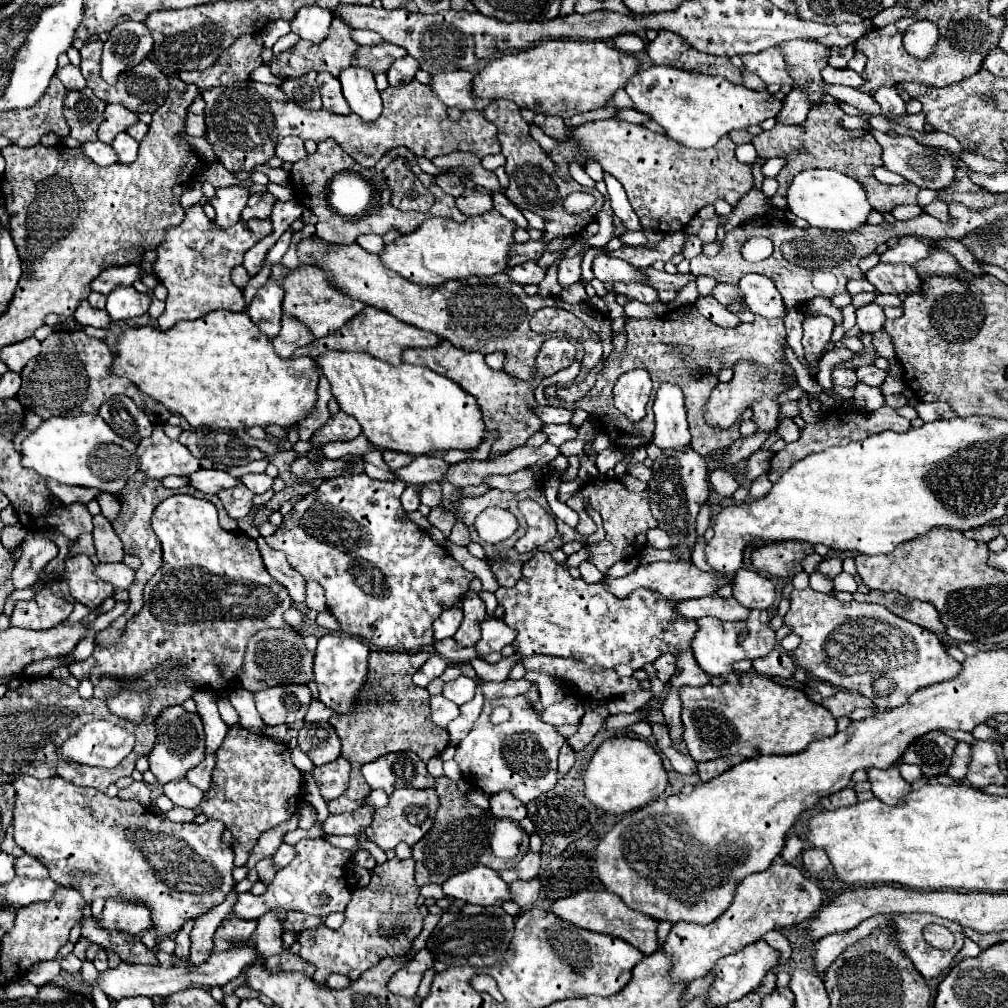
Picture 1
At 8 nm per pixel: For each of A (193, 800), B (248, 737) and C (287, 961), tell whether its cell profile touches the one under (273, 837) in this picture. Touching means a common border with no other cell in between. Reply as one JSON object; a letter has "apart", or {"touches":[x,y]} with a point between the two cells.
{"A":"apart","B":{"touches":[265,831]},"C":"apart"}

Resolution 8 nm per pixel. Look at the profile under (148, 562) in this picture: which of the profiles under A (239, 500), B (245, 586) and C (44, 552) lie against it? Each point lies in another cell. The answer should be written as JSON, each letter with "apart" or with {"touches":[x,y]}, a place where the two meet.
{"A":{"touches":[224,507]},"B":{"touches":[161,554]},"C":"apart"}

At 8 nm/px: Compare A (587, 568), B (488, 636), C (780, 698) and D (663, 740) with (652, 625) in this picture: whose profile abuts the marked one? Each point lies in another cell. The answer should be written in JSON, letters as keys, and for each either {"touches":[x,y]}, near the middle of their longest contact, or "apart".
{"A":{"touches":[589,583]},"B":{"touches":[512,629]},"C":{"touches":[681,704]},"D":{"touches":[668,734]}}

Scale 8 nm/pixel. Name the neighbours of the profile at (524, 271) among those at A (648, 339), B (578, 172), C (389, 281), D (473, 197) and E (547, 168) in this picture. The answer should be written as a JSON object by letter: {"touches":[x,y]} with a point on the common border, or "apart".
{"A":"apart","B":"apart","C":{"touches":[511,280]},"D":"apart","E":{"touches":[522,263]}}

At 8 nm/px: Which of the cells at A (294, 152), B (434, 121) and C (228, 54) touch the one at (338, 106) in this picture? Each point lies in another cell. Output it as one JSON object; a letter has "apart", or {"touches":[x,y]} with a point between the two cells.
{"A":"apart","B":{"touches":[334,112]},"C":"apart"}

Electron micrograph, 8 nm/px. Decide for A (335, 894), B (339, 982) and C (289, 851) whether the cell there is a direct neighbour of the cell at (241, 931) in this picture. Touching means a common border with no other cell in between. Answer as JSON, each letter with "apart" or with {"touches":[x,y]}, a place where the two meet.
{"A":{"touches":[243,919]},"B":"apart","C":"apart"}

